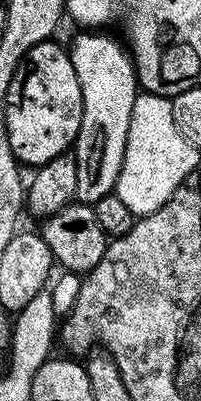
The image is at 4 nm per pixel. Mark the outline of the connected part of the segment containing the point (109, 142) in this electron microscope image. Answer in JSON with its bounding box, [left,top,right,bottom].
[69,31,139,205]

